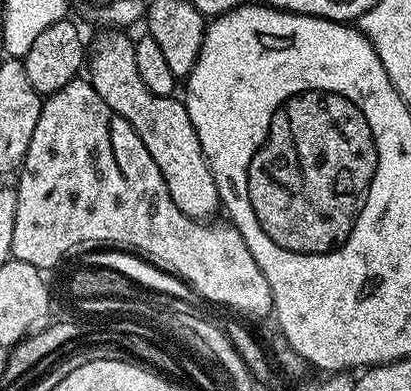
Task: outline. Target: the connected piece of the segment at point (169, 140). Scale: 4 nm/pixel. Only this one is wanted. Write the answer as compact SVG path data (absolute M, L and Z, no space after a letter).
M118 28L107 30L107 34L95 40L94 51L91 54L89 51L88 80L96 88L100 100L104 100L112 112L128 120L136 136L144 140L144 148L148 148L148 156L156 160L156 168L160 168L160 176L164 176L168 196L176 208L190 218L213 219L213 214L220 210L218 189L200 148L196 128L192 128L192 120L188 120L185 101L178 99L177 102L177 97L152 93L140 76L140 68L136 68L135 39Z

